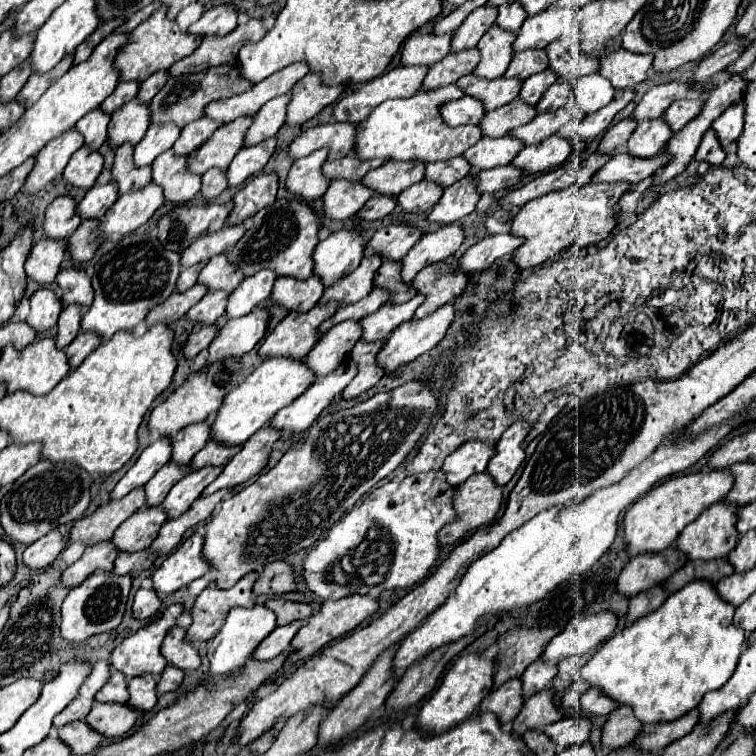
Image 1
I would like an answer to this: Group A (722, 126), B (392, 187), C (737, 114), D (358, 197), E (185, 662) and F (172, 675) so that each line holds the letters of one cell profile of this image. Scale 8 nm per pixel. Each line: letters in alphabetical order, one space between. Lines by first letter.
A C
B
D
E
F

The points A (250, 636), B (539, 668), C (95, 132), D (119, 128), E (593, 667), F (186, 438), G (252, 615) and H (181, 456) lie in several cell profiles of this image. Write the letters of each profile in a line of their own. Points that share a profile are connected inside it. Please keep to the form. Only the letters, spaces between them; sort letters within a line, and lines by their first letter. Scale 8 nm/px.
A G
B
C
D
E
F H

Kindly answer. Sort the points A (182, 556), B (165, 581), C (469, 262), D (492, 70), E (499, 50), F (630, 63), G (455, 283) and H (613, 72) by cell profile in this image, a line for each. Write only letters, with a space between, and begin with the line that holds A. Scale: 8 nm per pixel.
A B
C
D E
F H
G

